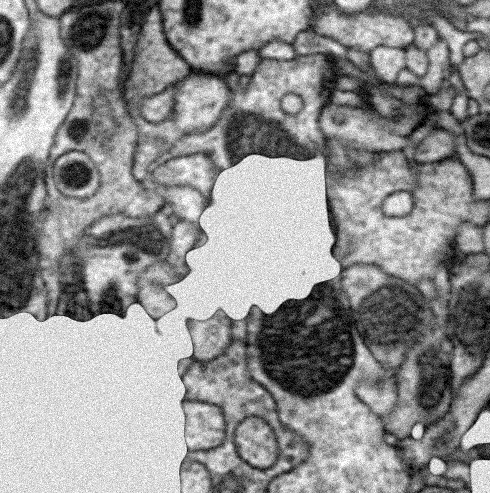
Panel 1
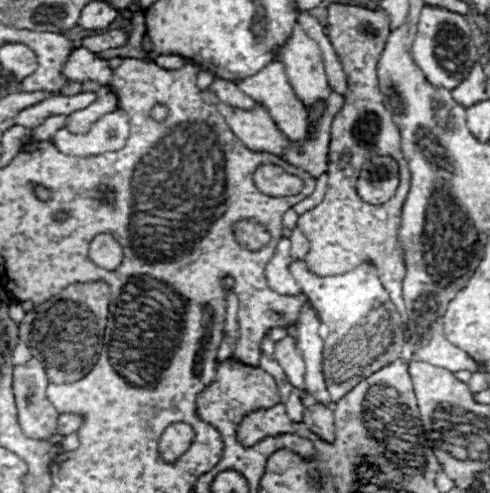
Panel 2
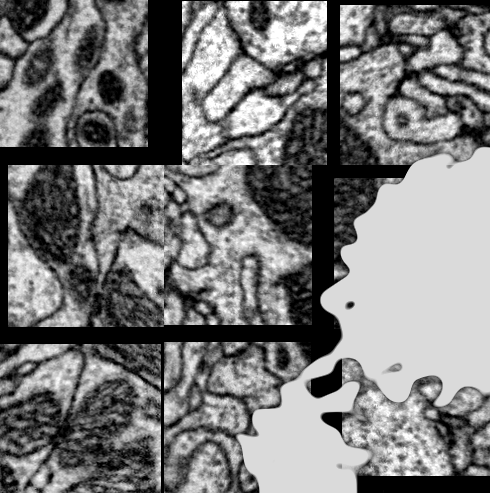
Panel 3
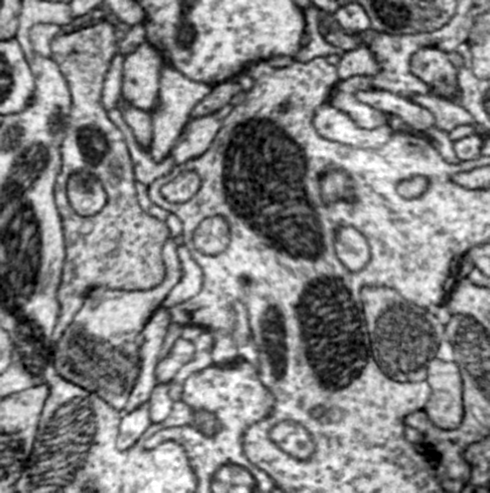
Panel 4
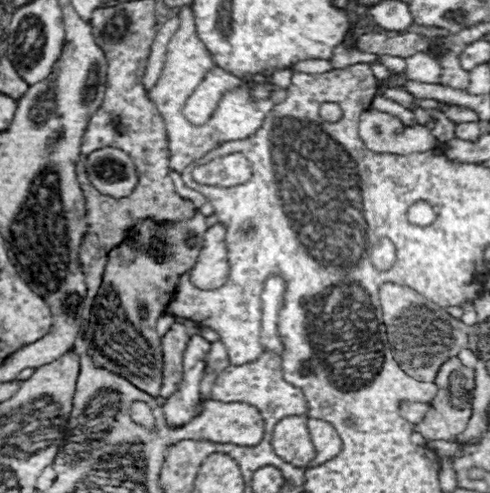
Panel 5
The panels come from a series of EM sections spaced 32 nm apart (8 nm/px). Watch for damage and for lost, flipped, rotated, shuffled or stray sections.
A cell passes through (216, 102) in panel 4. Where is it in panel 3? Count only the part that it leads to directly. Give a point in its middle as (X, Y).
(287, 84)

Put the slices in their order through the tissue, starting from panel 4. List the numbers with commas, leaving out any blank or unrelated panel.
4, 2, 3, 5, 1

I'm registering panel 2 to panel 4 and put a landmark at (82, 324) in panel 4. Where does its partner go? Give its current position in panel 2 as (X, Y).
(376, 303)

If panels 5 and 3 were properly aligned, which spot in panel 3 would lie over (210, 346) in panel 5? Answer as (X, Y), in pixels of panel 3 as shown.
(203, 320)

